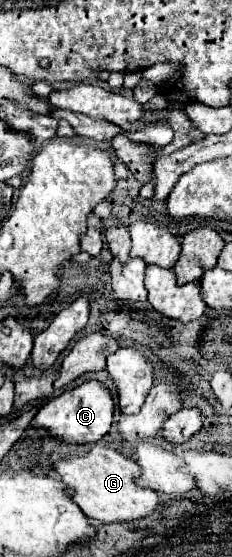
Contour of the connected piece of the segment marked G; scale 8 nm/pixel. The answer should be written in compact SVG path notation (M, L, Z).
M93 445L93 449L83 457L71 455L63 461L57 461L55 471L61 475L65 485L75 489L73 501L79 505L79 509L89 519L95 519L99 523L137 521L151 515L159 505L157 491L149 487L139 487L135 483L135 479L141 477L139 465L133 459L123 457L121 453L101 445Z

